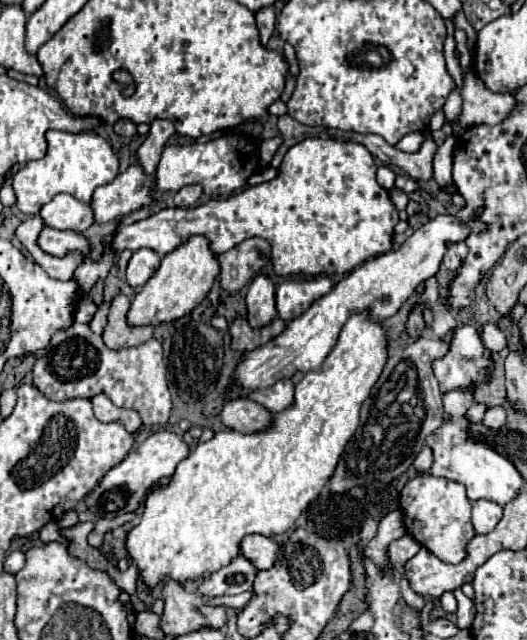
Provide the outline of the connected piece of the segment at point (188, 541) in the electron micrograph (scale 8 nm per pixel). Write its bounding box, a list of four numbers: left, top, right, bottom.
[128,308,386,586]

